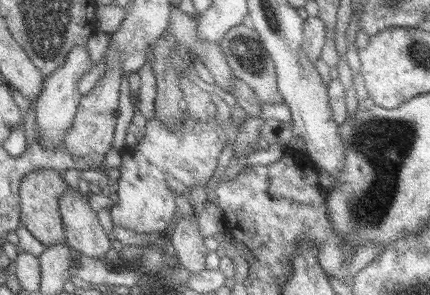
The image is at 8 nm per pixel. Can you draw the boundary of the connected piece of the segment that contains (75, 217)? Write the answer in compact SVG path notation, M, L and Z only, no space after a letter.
M69 188L58 199L64 242L81 256L99 259L111 249L110 242L98 223L97 213L90 209L75 190Z

